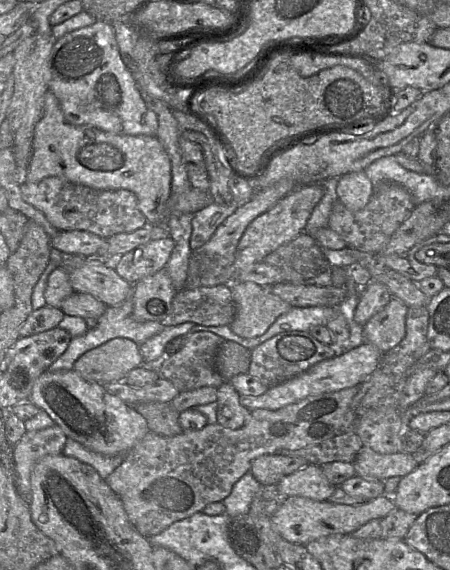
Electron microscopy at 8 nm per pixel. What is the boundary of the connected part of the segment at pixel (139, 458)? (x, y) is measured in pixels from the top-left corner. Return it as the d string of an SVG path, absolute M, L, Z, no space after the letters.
M351 387L308 396L278 410L255 409L251 411L247 423L237 430L218 423L208 424L198 431L183 430L173 437L161 436L150 430L105 481L122 500L128 518L136 530L143 537L151 538L173 523L202 512L208 504L222 502L240 478L250 472L254 459L281 450L299 450L320 444L343 432L355 431L355 413L350 405L357 389L358 387Z

